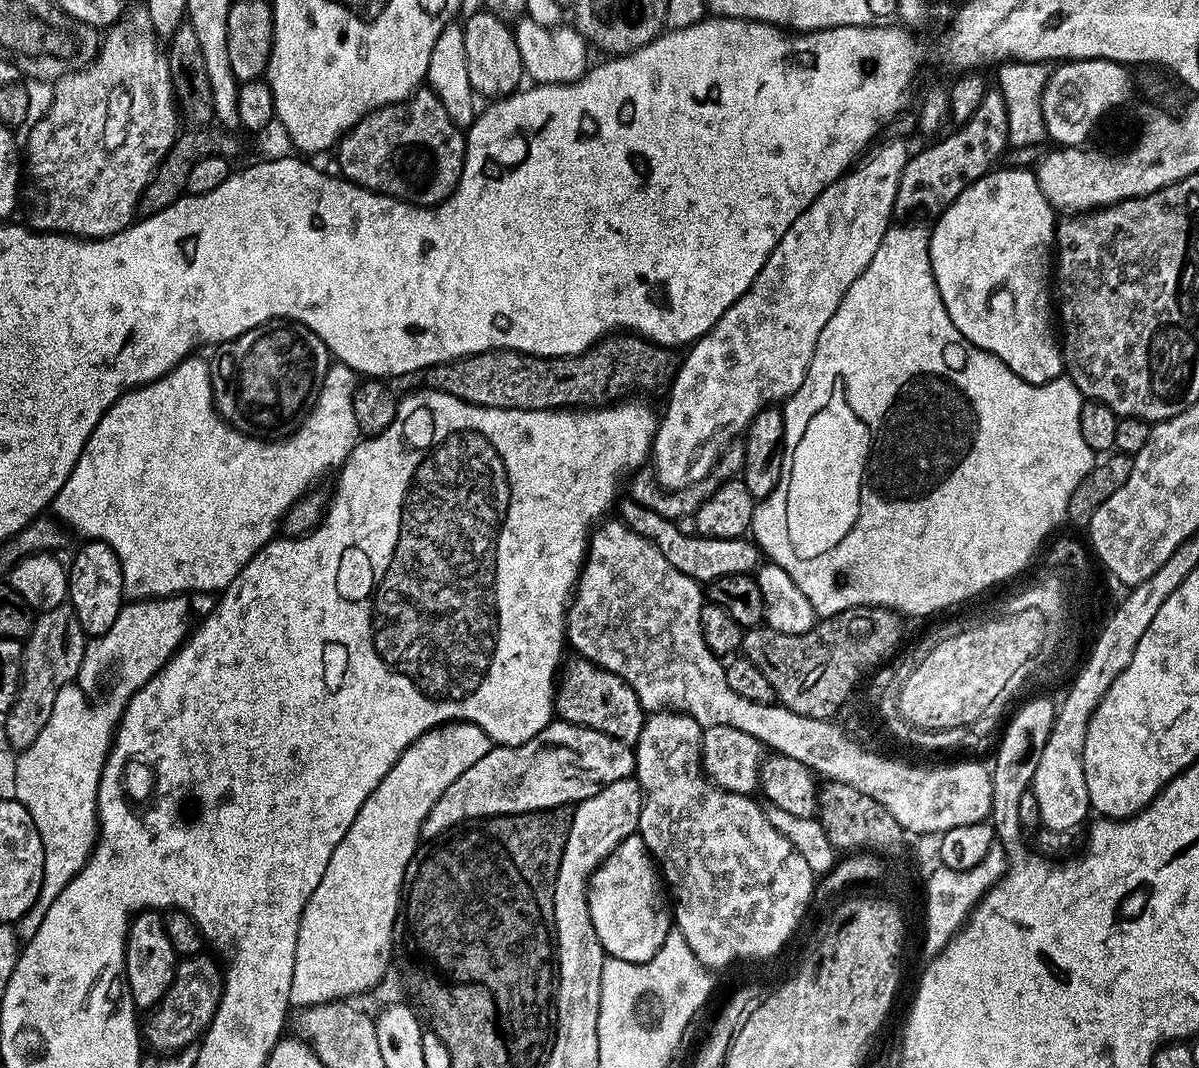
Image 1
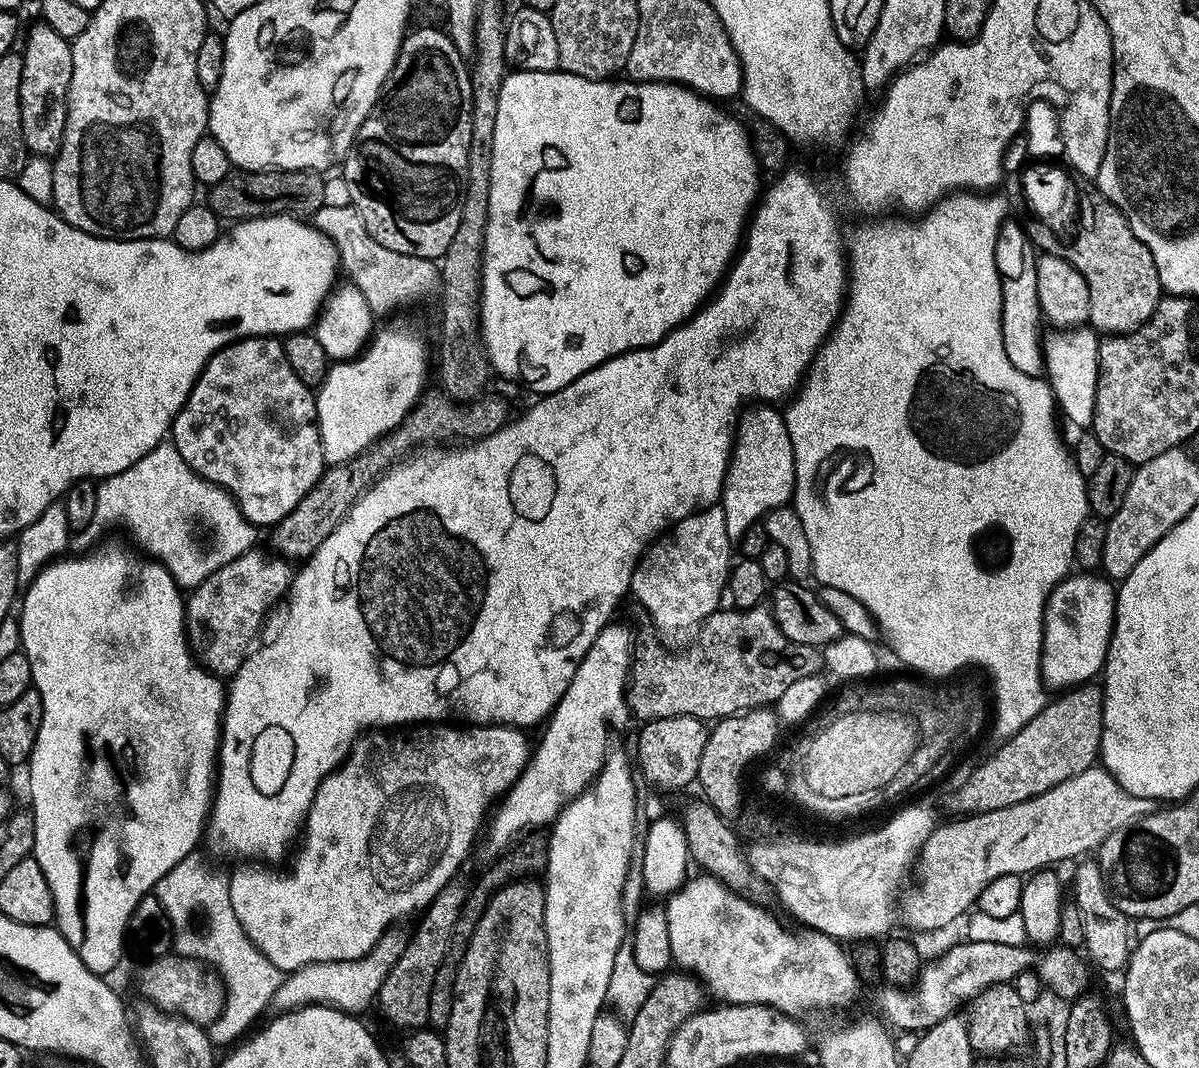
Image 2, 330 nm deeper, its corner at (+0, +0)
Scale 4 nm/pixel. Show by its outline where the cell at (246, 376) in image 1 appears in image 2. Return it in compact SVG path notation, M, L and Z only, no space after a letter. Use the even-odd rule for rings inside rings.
M245 336L243 340L229 344L227 348L220 349L208 359L207 366L201 370L200 377L192 387L192 392L186 398L182 410L176 415L176 420L170 429L170 443L176 447L178 454L182 454L184 461L197 474L209 480L211 484L217 484L219 488L225 488L227 492L231 492L232 497L236 499L236 505L240 507L240 513L253 526L261 526L260 524L271 526L286 518L286 514L290 514L290 510L294 510L294 506L298 506L298 502L306 498L306 494L316 485L326 467L320 441L319 422L316 419L316 397L313 389L304 384L302 378L298 378L298 374L294 374L294 370L290 368L283 343L270 336Z

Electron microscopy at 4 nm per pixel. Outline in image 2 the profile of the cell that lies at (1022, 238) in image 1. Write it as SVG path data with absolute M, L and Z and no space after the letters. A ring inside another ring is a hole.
M1076 326L1071 330L1052 330L1042 340L1044 354L1044 370L1052 394L1056 397L1056 407L1076 430L1091 429L1094 418L1094 398L1096 397L1096 383L1098 382L1098 370L1100 369L1100 340L1097 333L1088 326Z

